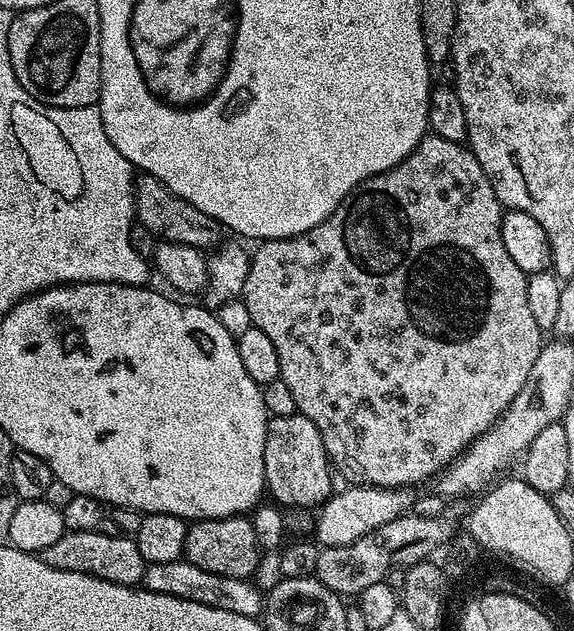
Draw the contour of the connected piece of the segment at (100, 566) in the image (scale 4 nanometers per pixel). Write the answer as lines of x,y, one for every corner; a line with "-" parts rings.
95,529
91,531
67,531
56,543
51,543
51,547
47,547
39,556
47,563
47,567
55,567
59,571
75,571
110,581
116,585
134,587
141,585
147,564
143,555
139,555
139,547
132,536
112,537
98,533

